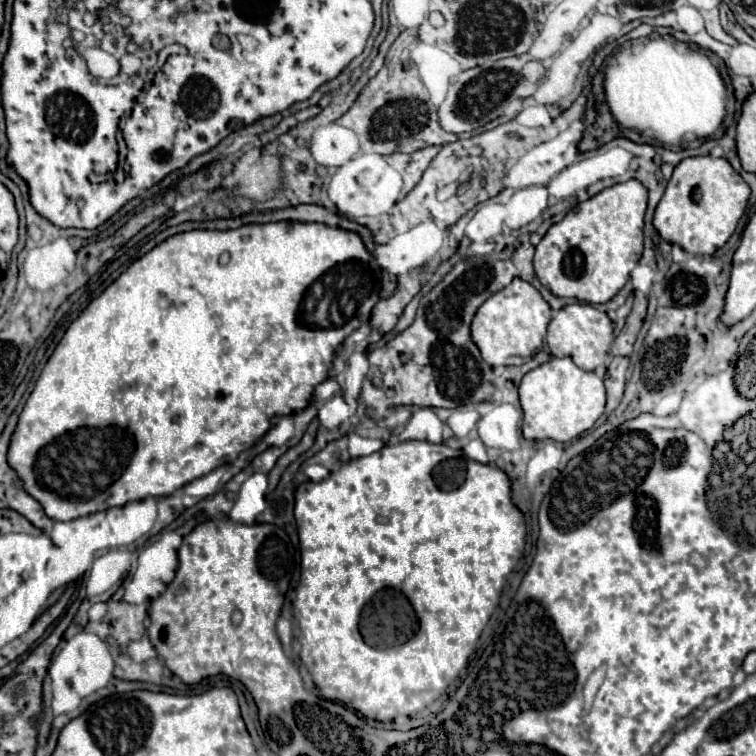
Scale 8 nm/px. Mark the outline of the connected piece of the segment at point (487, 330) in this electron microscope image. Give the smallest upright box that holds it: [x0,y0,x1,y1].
[472,279,550,365]

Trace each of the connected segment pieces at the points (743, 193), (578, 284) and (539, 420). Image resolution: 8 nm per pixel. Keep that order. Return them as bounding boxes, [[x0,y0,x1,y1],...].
[[654,157,750,255],[534,179,648,305],[520,357,604,443]]

